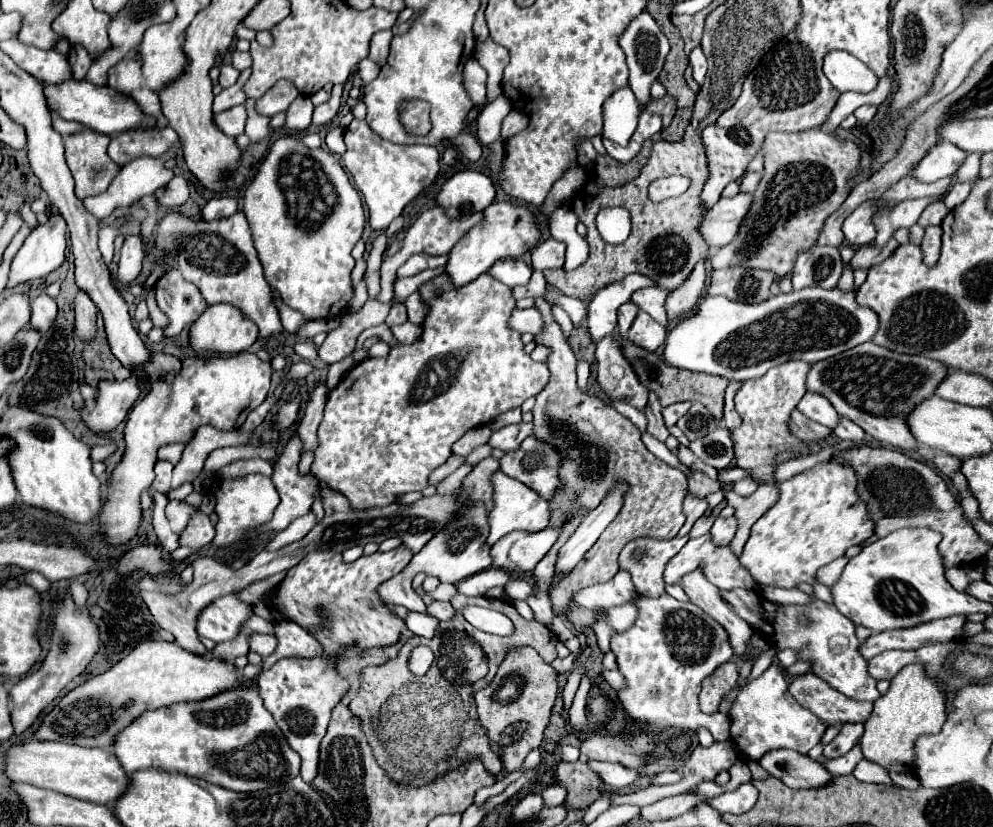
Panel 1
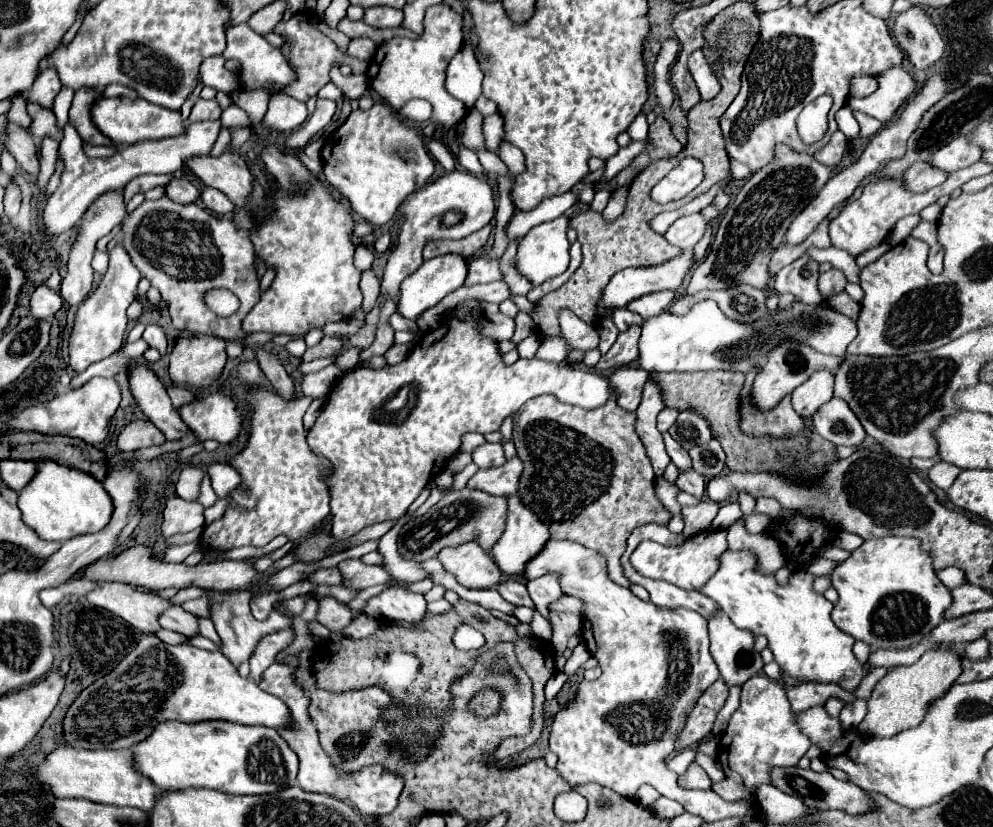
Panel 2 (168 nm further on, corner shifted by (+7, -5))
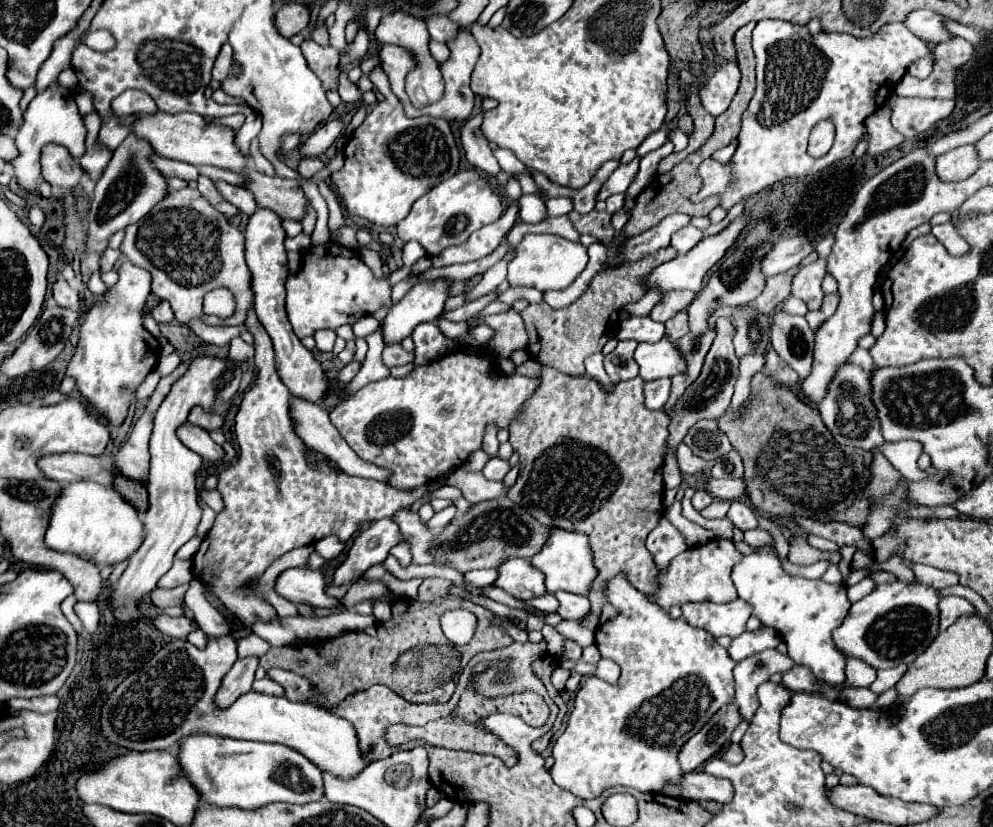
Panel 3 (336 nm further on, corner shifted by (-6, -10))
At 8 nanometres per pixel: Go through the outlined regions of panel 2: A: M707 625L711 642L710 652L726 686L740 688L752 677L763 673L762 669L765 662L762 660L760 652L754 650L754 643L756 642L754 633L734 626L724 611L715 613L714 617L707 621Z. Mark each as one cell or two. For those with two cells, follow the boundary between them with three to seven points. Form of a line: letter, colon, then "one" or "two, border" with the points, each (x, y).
A: one

